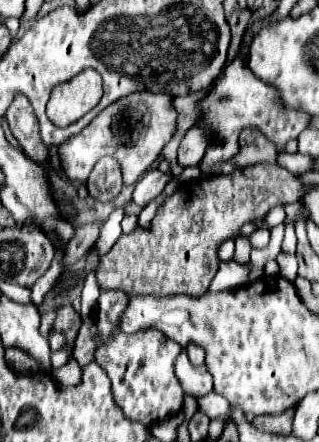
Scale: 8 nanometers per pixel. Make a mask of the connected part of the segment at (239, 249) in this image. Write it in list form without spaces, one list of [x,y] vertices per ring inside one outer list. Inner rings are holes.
[[[240,235],[240,237],[236,237],[234,241],[236,241],[236,255],[234,255],[234,259],[236,259],[238,263],[242,263],[242,261],[248,261],[248,257],[250,257],[250,251],[252,251],[250,239]]]

